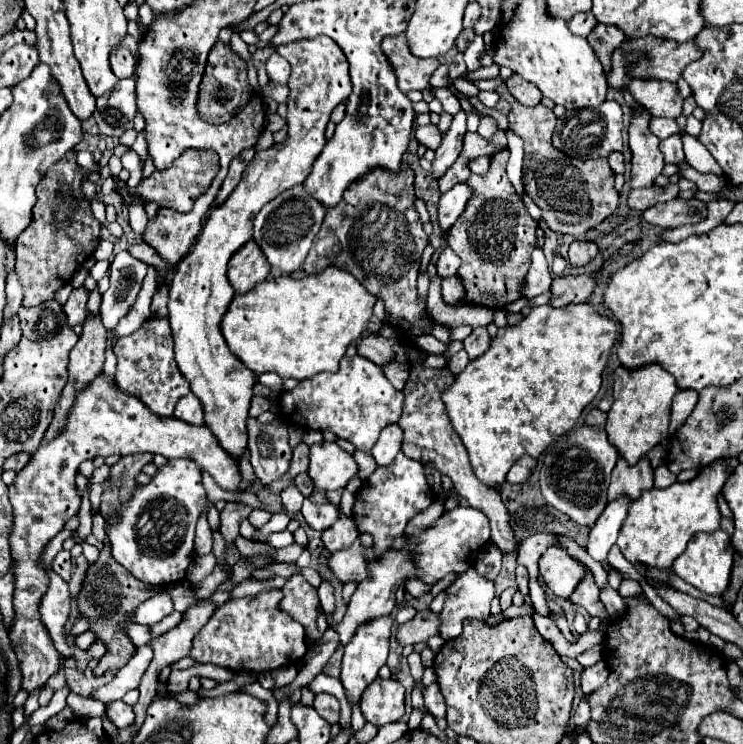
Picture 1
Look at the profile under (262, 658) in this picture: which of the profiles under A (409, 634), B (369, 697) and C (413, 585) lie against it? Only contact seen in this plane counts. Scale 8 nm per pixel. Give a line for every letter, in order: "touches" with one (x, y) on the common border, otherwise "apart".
A: apart
B: apart
C: apart

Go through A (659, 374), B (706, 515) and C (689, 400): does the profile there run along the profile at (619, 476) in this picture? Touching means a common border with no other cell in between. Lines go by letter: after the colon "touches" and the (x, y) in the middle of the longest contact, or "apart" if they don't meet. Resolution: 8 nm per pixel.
A: touches (628, 463)
B: touches (641, 494)
C: apart

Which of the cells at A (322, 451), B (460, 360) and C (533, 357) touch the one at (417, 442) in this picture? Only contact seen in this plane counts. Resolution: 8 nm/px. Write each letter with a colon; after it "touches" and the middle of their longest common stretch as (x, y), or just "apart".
A: apart
B: touches (451, 370)
C: touches (461, 440)

